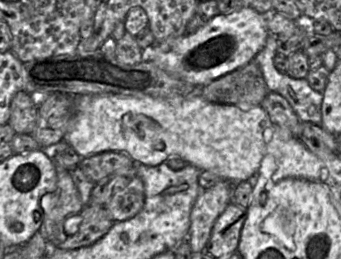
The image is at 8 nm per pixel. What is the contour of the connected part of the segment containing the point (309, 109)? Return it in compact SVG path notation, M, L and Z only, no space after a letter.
M270 34L264 48L254 58L262 71L268 92L283 96L302 122L321 126L323 94L313 90L306 78L294 79L275 68L276 46L276 36Z

